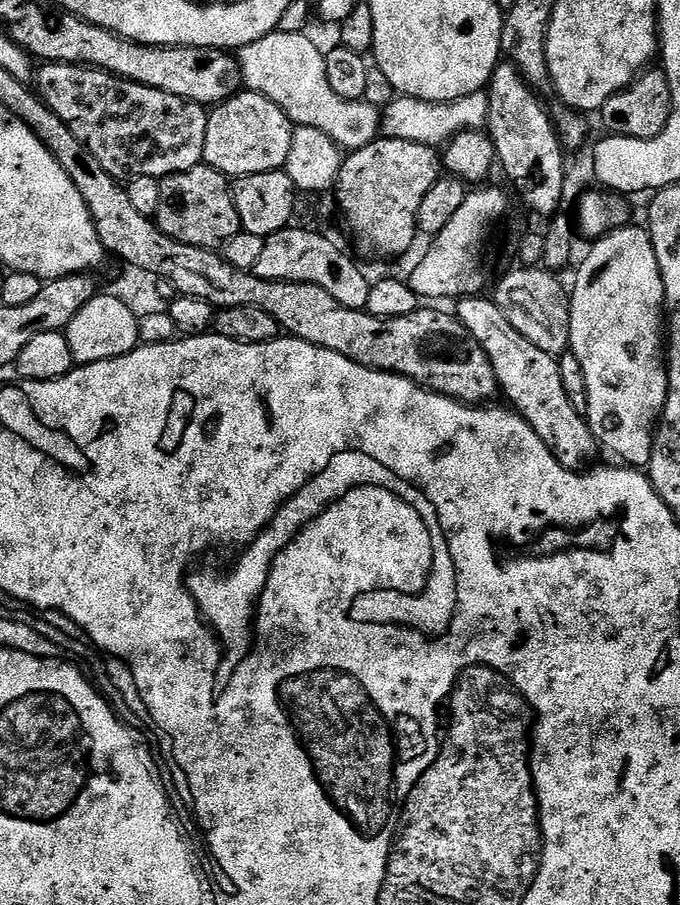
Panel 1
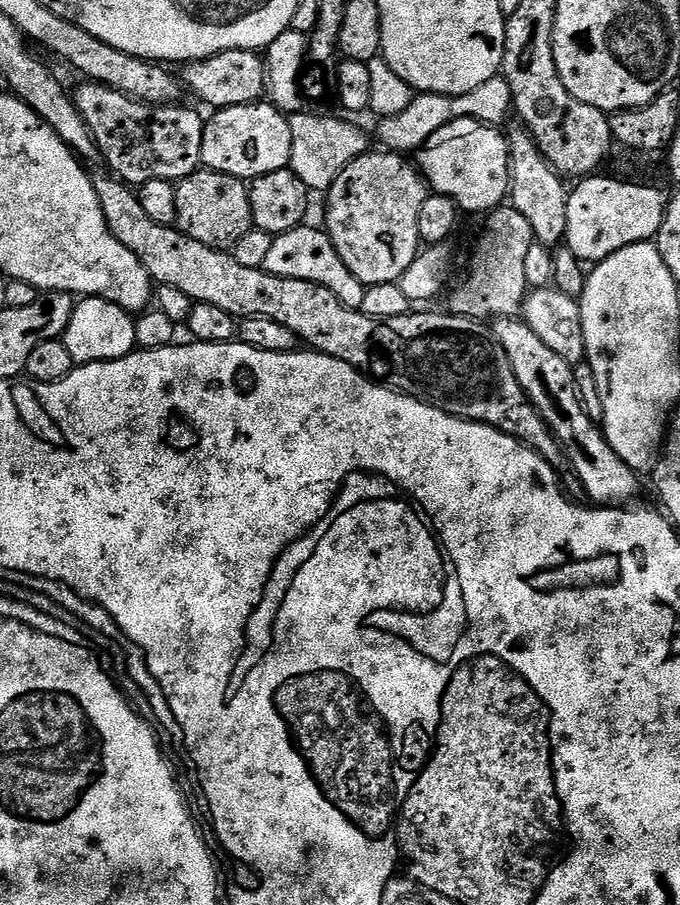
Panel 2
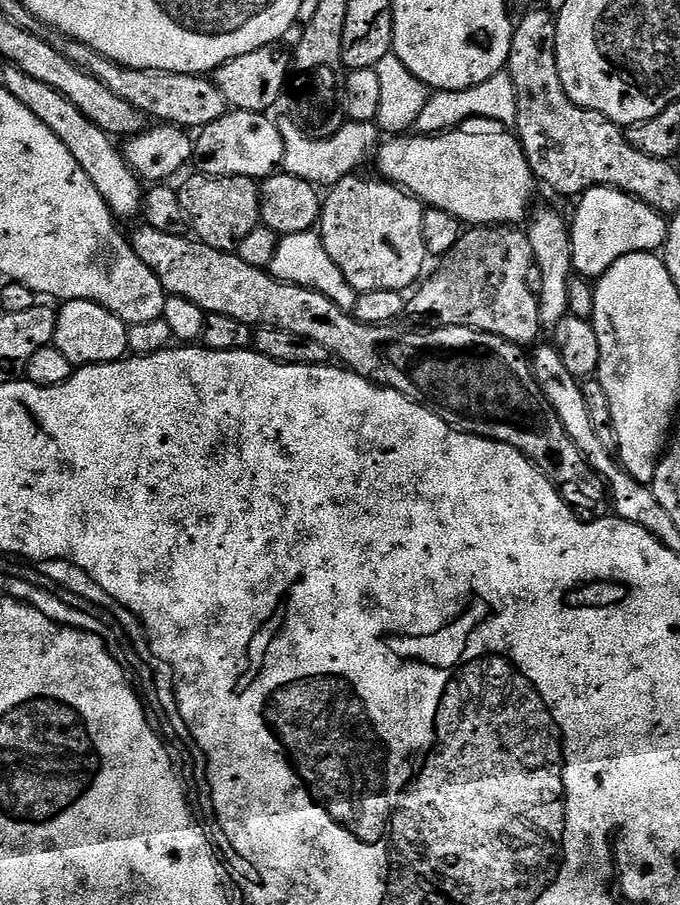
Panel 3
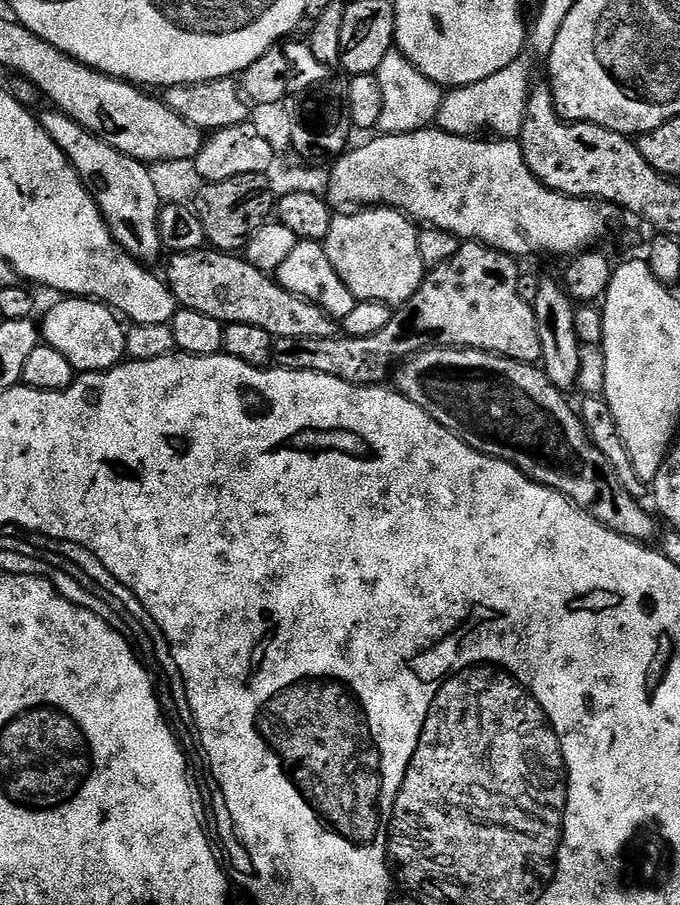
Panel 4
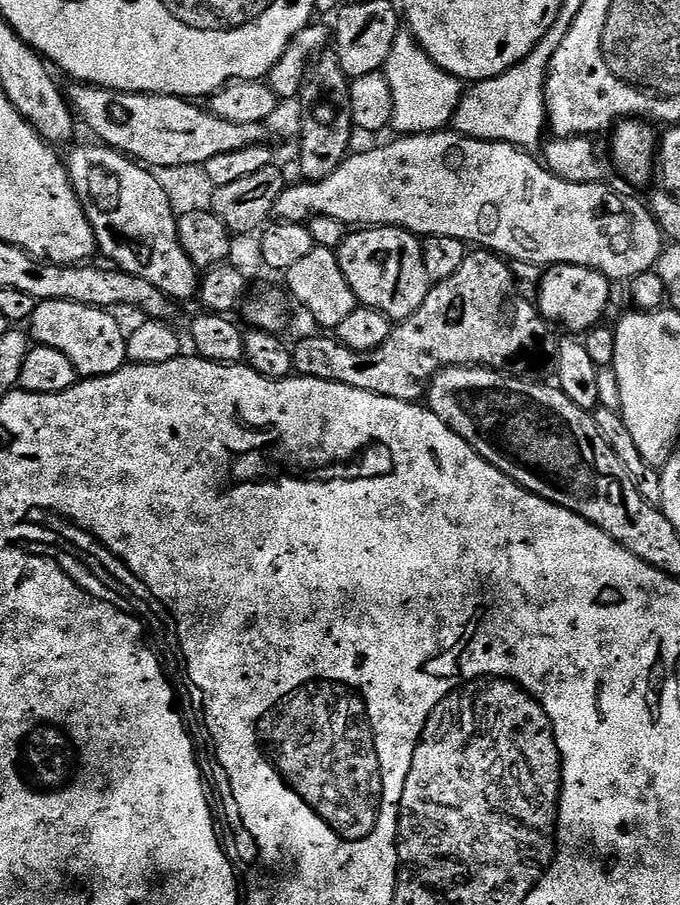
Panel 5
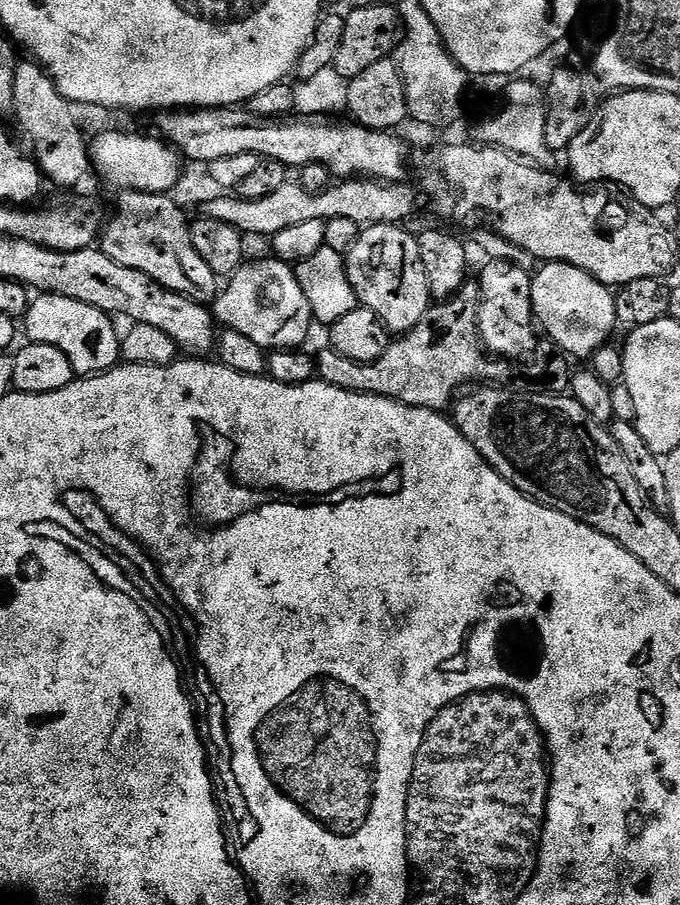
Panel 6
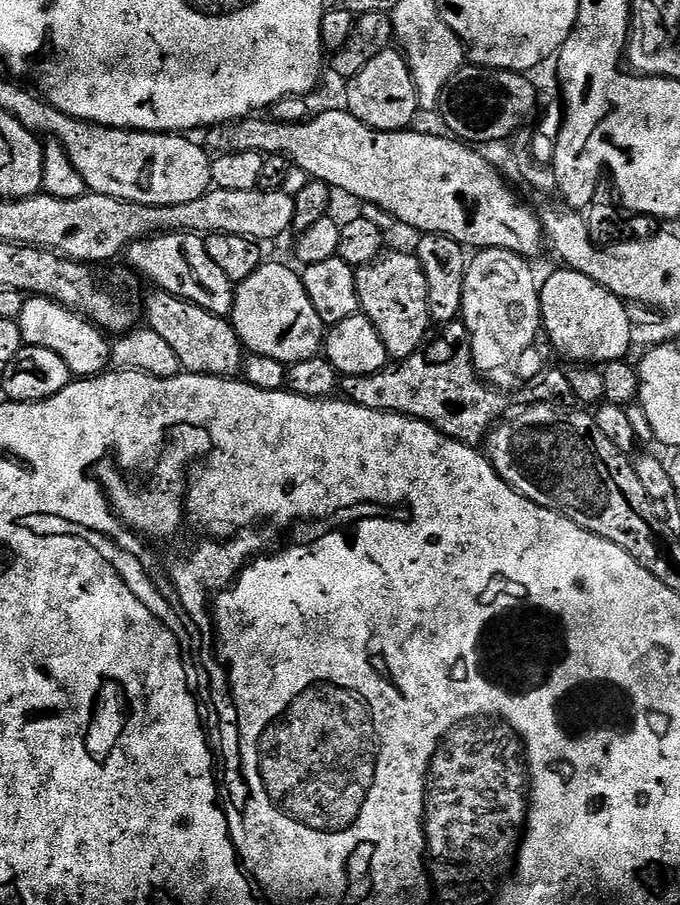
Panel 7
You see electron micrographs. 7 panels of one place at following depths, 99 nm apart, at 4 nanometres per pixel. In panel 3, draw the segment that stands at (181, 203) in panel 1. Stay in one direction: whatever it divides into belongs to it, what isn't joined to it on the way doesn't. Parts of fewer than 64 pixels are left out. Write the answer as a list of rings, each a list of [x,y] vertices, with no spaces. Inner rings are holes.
[[[192,174],[184,185],[179,185],[178,191],[195,239],[211,248],[235,253],[242,238],[246,238],[250,230],[261,227],[260,189],[261,185],[257,181],[245,176]]]

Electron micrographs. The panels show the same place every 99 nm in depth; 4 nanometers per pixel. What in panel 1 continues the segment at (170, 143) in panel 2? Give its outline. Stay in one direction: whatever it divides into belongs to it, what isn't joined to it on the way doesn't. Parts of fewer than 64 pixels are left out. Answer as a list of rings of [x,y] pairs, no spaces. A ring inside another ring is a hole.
[[[41,63],[34,76],[34,84],[40,99],[50,110],[54,110],[54,114],[58,114],[58,118],[62,118],[62,122],[66,122],[73,134],[82,137],[88,149],[111,176],[145,176],[160,180],[190,170],[204,159],[209,113],[205,105],[195,104],[192,100],[166,90],[135,84],[132,80],[124,80],[110,72],[103,72],[101,68],[82,64]]]

